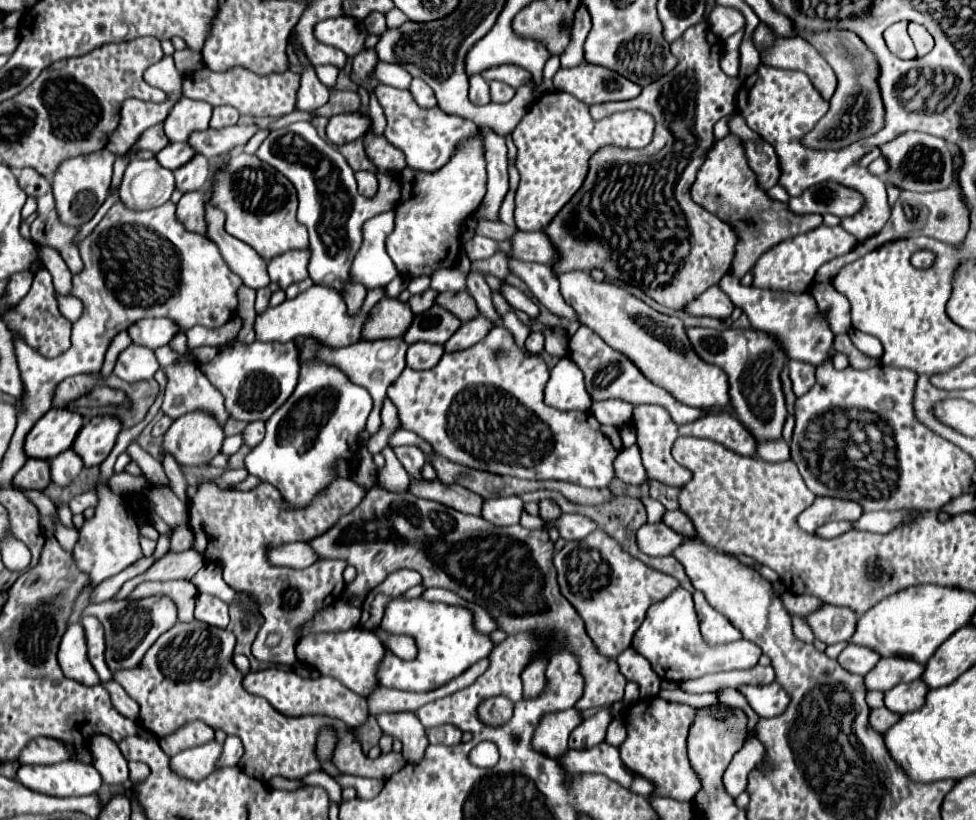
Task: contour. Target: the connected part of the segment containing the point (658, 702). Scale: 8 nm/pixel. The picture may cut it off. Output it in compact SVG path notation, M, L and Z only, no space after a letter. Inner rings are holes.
M661 697L639 701L635 707L631 707L627 715L627 739L619 747L619 751L623 763L633 769L633 773L657 783L657 793L653 795L691 801L701 789L701 779L691 769L689 757L685 753L685 741L695 715L695 707L685 703L671 703Z

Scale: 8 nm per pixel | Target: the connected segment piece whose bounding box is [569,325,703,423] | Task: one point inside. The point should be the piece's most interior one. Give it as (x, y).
(609, 374)

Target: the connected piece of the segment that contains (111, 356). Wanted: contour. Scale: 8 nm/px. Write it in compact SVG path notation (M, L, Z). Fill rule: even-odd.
M123 331L121 335L117 335L117 339L113 339L113 343L111 343L111 347L109 347L107 355L105 355L103 369L101 369L101 373L103 373L105 377L113 373L113 367L115 367L115 361L117 361L117 357L119 357L119 353L125 351L129 345L133 345L133 341L131 341L131 337L129 337L127 331Z

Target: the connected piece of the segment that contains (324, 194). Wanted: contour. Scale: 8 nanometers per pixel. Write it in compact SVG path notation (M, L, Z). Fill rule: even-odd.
M307 121L291 123L283 129L271 131L255 155L283 173L297 189L297 221L307 227L313 251L309 277L317 285L329 285L337 289L343 295L349 311L357 311L357 307L361 307L361 299L365 299L365 287L351 279L351 263L363 241L361 227L373 215L385 213L397 205L401 195L399 175L383 175L377 195L373 199L365 199L357 191L353 169L347 165L345 157L327 141L323 141L315 127Z

